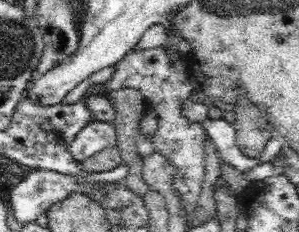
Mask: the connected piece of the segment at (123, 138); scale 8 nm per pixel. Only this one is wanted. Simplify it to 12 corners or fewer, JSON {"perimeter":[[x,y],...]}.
{"perimeter":[[136,88],[106,91],[115,107],[122,183],[142,197],[150,186],[141,174],[145,161],[135,149],[145,97]]}

